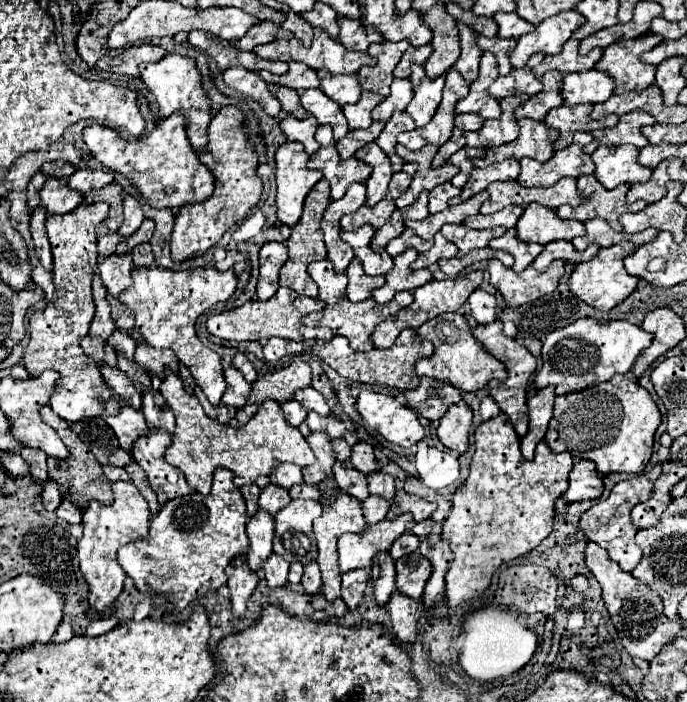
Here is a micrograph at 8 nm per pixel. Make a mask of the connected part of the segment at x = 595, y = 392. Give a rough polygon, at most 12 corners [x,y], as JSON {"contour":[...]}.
{"contour":[[631,377],[559,395],[545,443],[641,473],[661,413]]}

